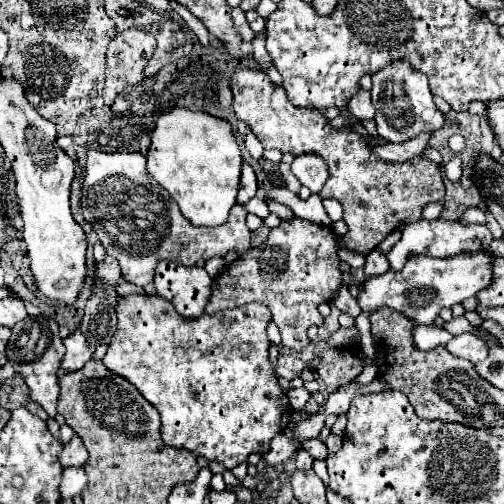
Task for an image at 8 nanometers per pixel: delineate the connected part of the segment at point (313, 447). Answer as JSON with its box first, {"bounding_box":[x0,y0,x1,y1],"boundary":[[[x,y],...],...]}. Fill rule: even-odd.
{"bounding_box":[302,438,328,460],"boundary":[[[320,438],[306,440],[306,444],[302,444],[302,448],[304,448],[306,452],[310,452],[310,456],[314,456],[314,458],[320,458],[320,460],[324,460],[324,458],[328,456],[326,444],[324,444]]]}

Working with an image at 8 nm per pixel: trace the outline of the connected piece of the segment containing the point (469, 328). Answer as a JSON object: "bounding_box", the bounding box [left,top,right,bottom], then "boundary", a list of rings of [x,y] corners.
{"bounding_box":[444,316,484,334],"boundary":[[[458,316],[457,318],[452,318],[452,320],[444,324],[444,328],[448,332],[456,332],[456,334],[462,334],[462,332],[484,332],[484,328],[474,328],[464,316]]]}

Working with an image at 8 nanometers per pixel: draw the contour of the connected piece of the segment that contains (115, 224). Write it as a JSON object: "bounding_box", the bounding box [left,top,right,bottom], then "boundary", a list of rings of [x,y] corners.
{"bounding_box":[80,150,264,286],"boundary":[[[88,150],[80,202],[84,220],[92,222],[106,254],[118,260],[122,276],[136,286],[146,286],[154,280],[154,268],[160,260],[194,266],[200,258],[224,258],[228,250],[236,250],[242,256],[250,248],[250,230],[244,222],[246,214],[260,208],[264,210],[263,200],[256,196],[246,206],[236,204],[230,210],[226,224],[216,228],[196,228],[184,220],[178,204],[146,172],[146,158],[140,152],[126,150]]]}

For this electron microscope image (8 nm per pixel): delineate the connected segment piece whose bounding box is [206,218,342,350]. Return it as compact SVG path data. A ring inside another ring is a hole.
M294 218L270 230L266 246L268 248L250 248L250 254L220 270L212 282L212 296L206 304L206 312L214 314L248 302L264 302L272 310L272 322L280 328L282 344L290 350L302 350L310 344L306 330L324 324L318 304L330 302L334 292L342 286L334 232L326 226Z

